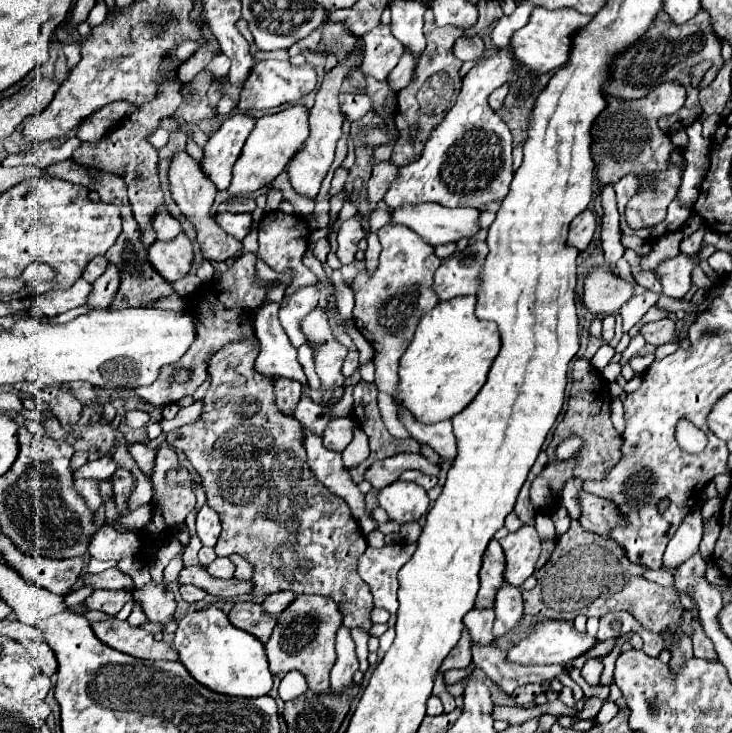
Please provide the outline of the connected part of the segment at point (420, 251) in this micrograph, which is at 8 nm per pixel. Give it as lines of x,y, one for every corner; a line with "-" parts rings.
387,223
377,231
377,237
383,247
377,269
373,273
367,269
359,271
349,287
355,295
355,325
375,349
375,385
379,391
395,397
399,389
399,359
411,343
421,317
439,303
433,289
433,275
441,265
441,259
431,245
405,225

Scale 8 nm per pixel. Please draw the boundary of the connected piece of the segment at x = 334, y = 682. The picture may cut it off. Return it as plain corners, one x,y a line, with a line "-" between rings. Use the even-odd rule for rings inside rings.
347,627
337,631
337,661
331,669
331,691
341,693
353,685
353,673
359,669
355,643

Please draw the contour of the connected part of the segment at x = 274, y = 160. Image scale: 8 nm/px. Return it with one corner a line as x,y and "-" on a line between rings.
295,105
289,109
283,109
273,115
263,115
257,119
255,129
251,131
249,139
245,141
245,147
241,151
241,157
237,159
233,167
233,179
229,185
231,195
247,195
253,193
265,185
269,185
291,161
299,145
307,139
309,135
309,109
303,105

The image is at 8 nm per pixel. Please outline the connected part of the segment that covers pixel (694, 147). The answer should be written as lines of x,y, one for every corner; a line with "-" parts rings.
695,121
689,129
689,145
685,147
685,159
687,159
687,169
683,173
683,183
681,183
681,201
691,203
697,201
699,195
699,185
707,173
707,157
711,149
711,141
701,137
701,121

